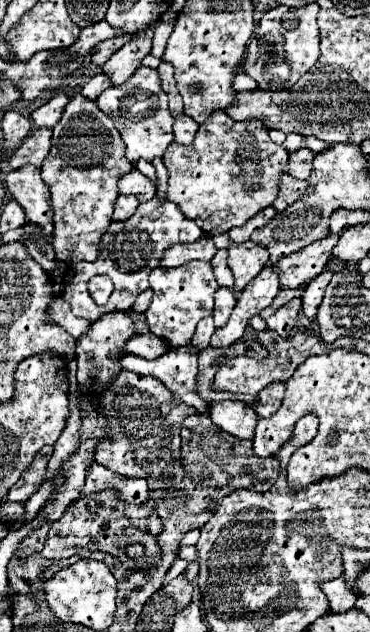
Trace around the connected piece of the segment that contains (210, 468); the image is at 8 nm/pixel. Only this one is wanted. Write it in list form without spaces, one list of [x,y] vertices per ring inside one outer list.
[[[204,414],[188,416],[182,424],[182,466],[186,468],[186,476],[180,488],[170,492],[154,492],[152,496],[156,502],[156,512],[162,520],[162,532],[156,536],[162,560],[158,570],[150,572],[156,578],[156,590],[164,582],[164,574],[170,570],[180,550],[180,540],[188,530],[202,528],[218,510],[222,498],[238,488],[268,492],[280,472],[276,458],[254,456],[250,440],[238,440],[228,432],[222,432],[222,428],[214,426],[214,422]]]

